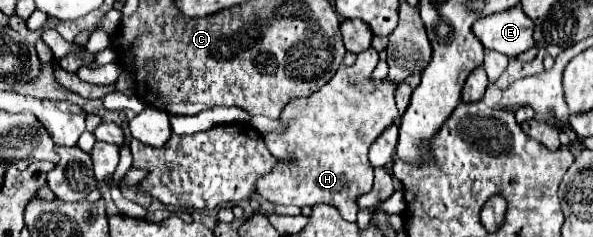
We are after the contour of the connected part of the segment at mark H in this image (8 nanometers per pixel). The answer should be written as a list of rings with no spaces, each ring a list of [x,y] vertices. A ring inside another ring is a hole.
[[[366,49],[358,53],[358,59],[354,67],[340,67],[320,91],[312,93],[310,97],[300,97],[292,99],[284,111],[282,117],[290,121],[286,133],[276,135],[268,133],[264,135],[264,143],[270,149],[272,155],[276,155],[278,163],[276,167],[260,177],[256,181],[256,191],[270,203],[282,203],[282,205],[296,205],[296,207],[312,207],[316,203],[328,203],[338,207],[338,211],[344,215],[348,221],[356,221],[356,197],[362,193],[368,193],[372,189],[374,181],[374,169],[368,161],[368,149],[372,141],[384,131],[384,127],[396,123],[400,119],[396,103],[394,103],[394,91],[396,85],[382,79],[382,81],[372,81],[370,73],[378,65],[378,53],[376,49]]]

